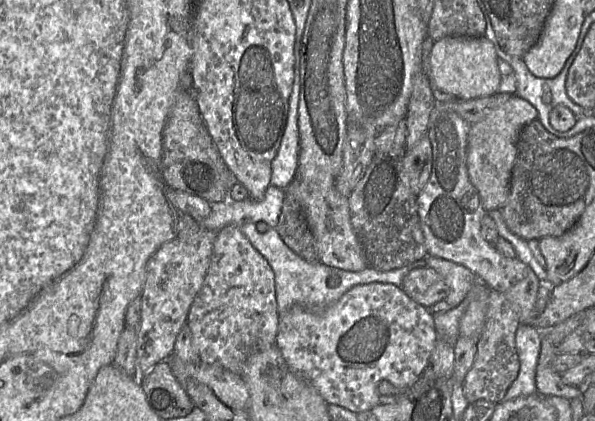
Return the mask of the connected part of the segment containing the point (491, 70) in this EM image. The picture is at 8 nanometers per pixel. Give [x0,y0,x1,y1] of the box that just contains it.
[430,36,500,100]

